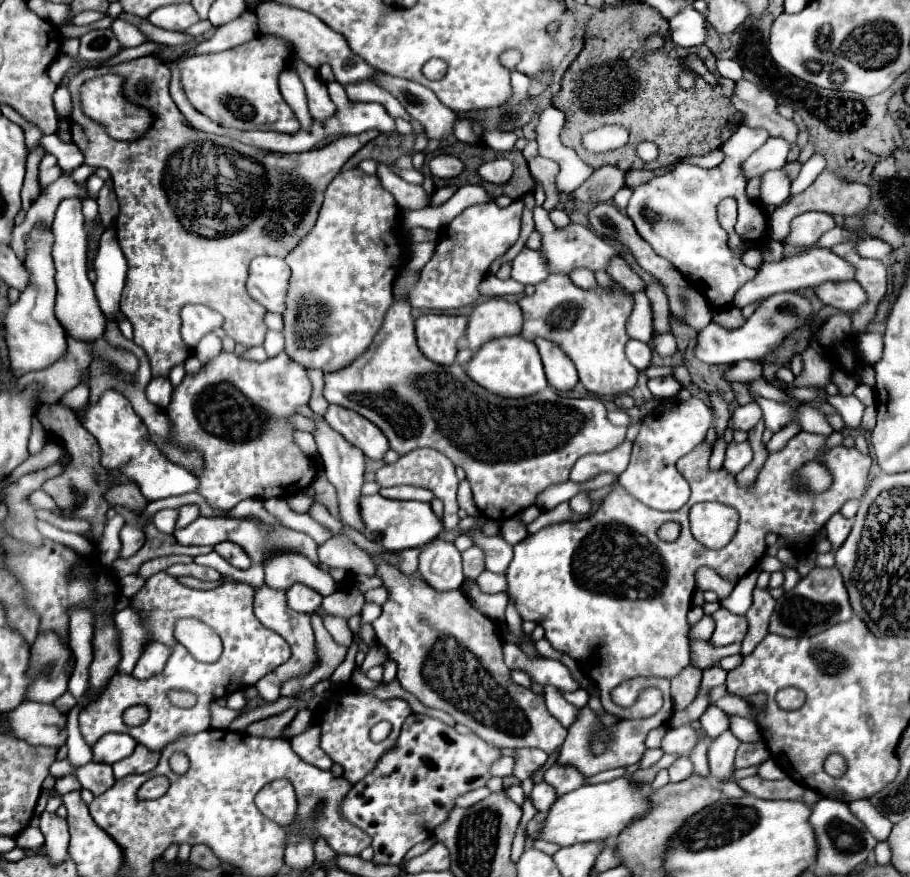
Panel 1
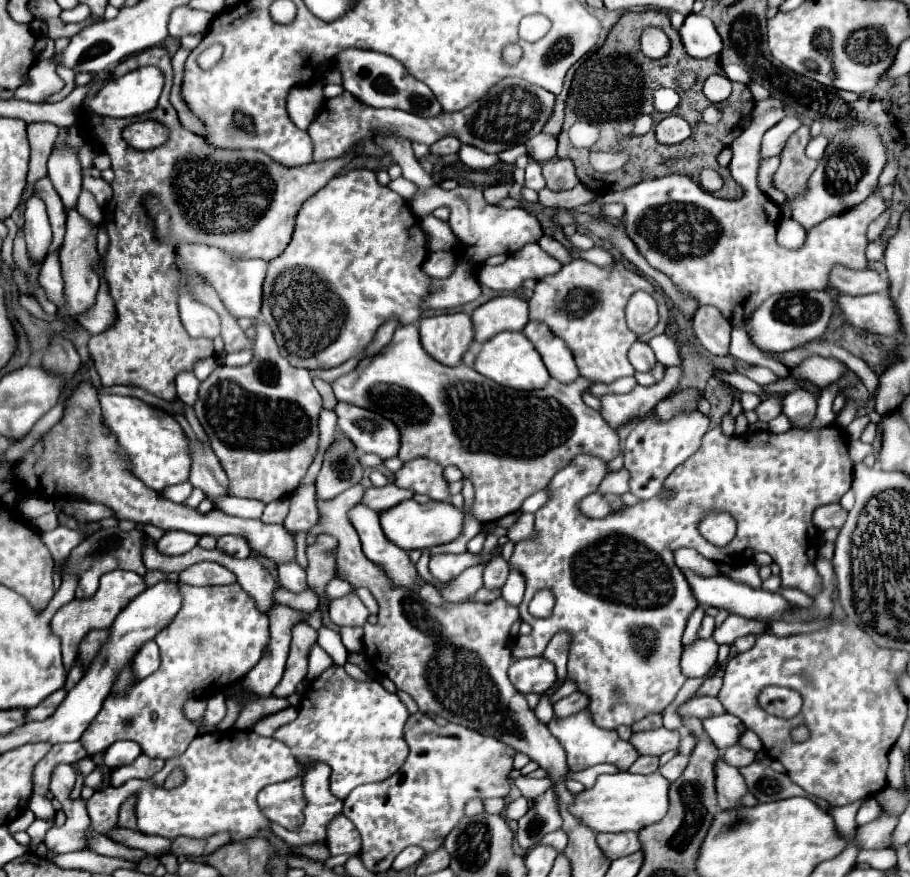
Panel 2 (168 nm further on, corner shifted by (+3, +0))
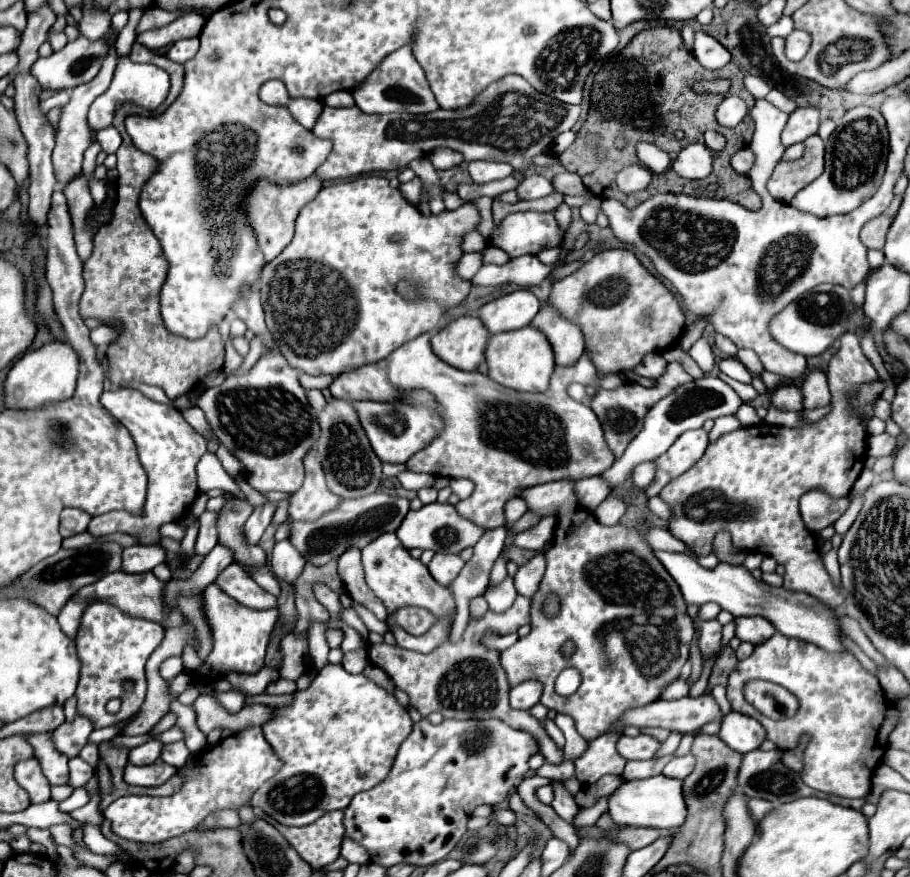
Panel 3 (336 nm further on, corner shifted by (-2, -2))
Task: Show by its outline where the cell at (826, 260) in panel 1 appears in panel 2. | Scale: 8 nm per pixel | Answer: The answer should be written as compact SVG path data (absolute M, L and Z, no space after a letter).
M836 264L830 274L828 282L832 290L838 290L840 294L872 294L872 292L884 292L888 290L888 282L884 276L880 276L874 270L854 270L846 268L842 264Z

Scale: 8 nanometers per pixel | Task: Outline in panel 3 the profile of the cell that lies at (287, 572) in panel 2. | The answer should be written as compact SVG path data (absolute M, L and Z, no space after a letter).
M287 540L275 542L273 554L271 554L271 570L277 578L281 578L285 582L295 582L299 578L303 566L305 566L305 562L303 562L303 558L299 558L299 554L291 546L291 542L287 542Z

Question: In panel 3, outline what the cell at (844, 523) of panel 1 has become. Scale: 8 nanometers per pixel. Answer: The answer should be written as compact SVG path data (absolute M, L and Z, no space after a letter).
M819 488L807 490L807 494L803 494L803 498L799 500L801 518L807 530L811 530L813 534L821 532L829 524L835 524L837 518L843 516L847 506L849 498L831 498L827 492Z

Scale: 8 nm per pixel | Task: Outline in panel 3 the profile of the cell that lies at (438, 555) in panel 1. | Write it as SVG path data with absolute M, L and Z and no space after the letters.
M435 554L433 560L429 562L429 572L431 576L441 584L441 586L449 586L457 574L463 568L463 560L459 554Z

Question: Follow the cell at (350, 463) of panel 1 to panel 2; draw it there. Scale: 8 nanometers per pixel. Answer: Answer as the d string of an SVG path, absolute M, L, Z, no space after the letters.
M356 504L348 510L348 520L362 540L364 554L372 562L382 564L390 580L394 580L394 584L416 590L418 572L414 564L408 560L408 554L402 548L394 546L390 540L386 540L378 522L378 514L366 508L364 504Z

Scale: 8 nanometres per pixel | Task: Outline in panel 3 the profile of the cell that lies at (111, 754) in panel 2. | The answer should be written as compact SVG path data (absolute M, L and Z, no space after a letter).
M149 740L137 748L131 750L129 754L129 762L131 764L153 764L159 756L161 756L161 750L163 750L163 742L161 740Z

